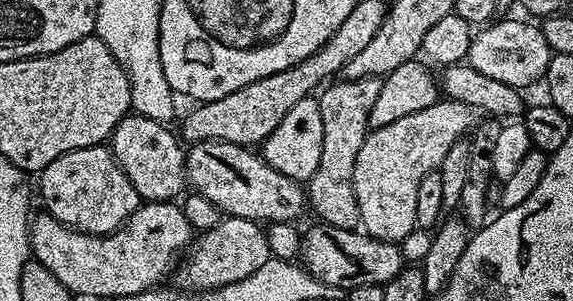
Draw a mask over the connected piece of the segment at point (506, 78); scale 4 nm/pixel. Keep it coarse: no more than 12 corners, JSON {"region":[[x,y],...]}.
{"region":[[516,16],[473,35],[468,65],[491,80],[540,83],[551,51]]}

